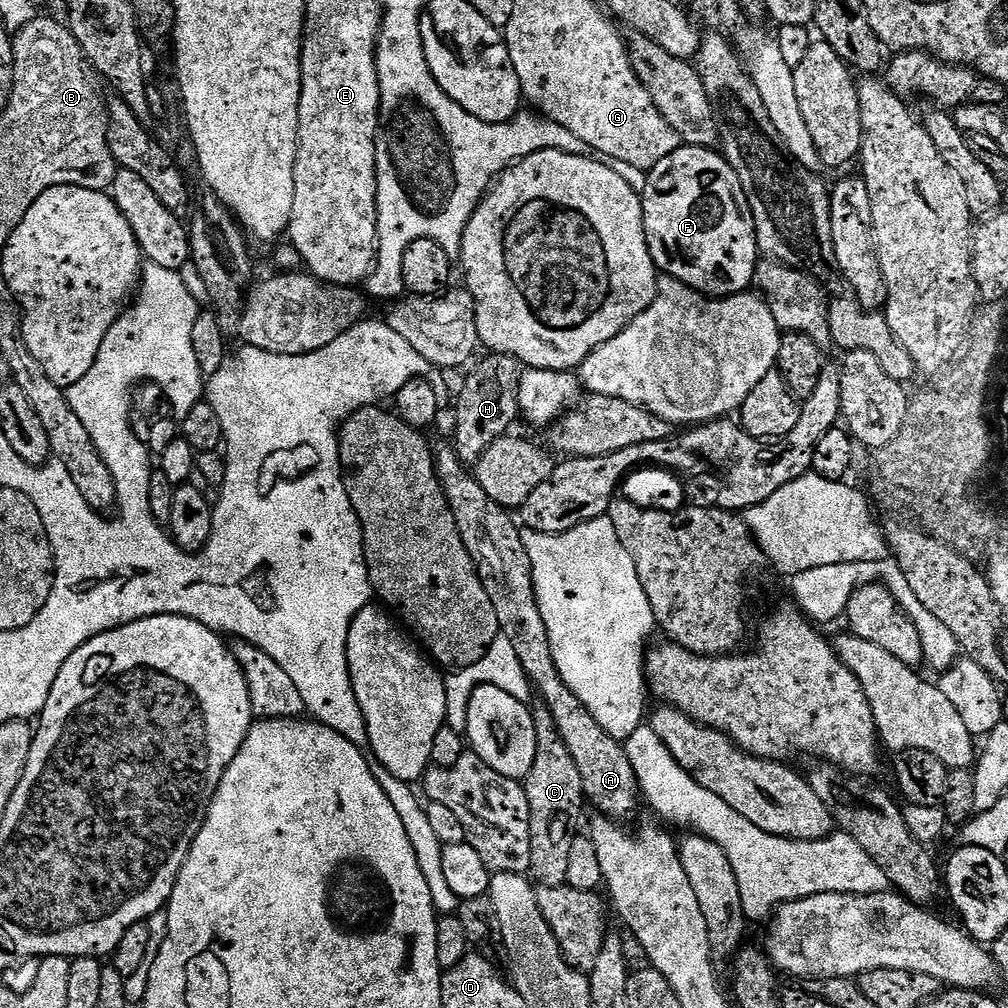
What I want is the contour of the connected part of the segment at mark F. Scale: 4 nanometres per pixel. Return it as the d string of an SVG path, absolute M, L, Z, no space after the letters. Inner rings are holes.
M682 146L674 154L662 158L658 166L654 166L648 172L646 190L642 193L644 202L644 229L646 230L646 242L650 246L652 261L657 269L665 276L672 276L678 282L690 286L695 292L701 292L703 296L723 298L726 296L739 296L747 293L753 287L756 278L756 266L758 263L758 249L756 247L756 227L752 221L752 211L748 205L746 194L742 190L742 182L738 182L738 174L729 166L727 160L719 151L711 148L693 148Z

